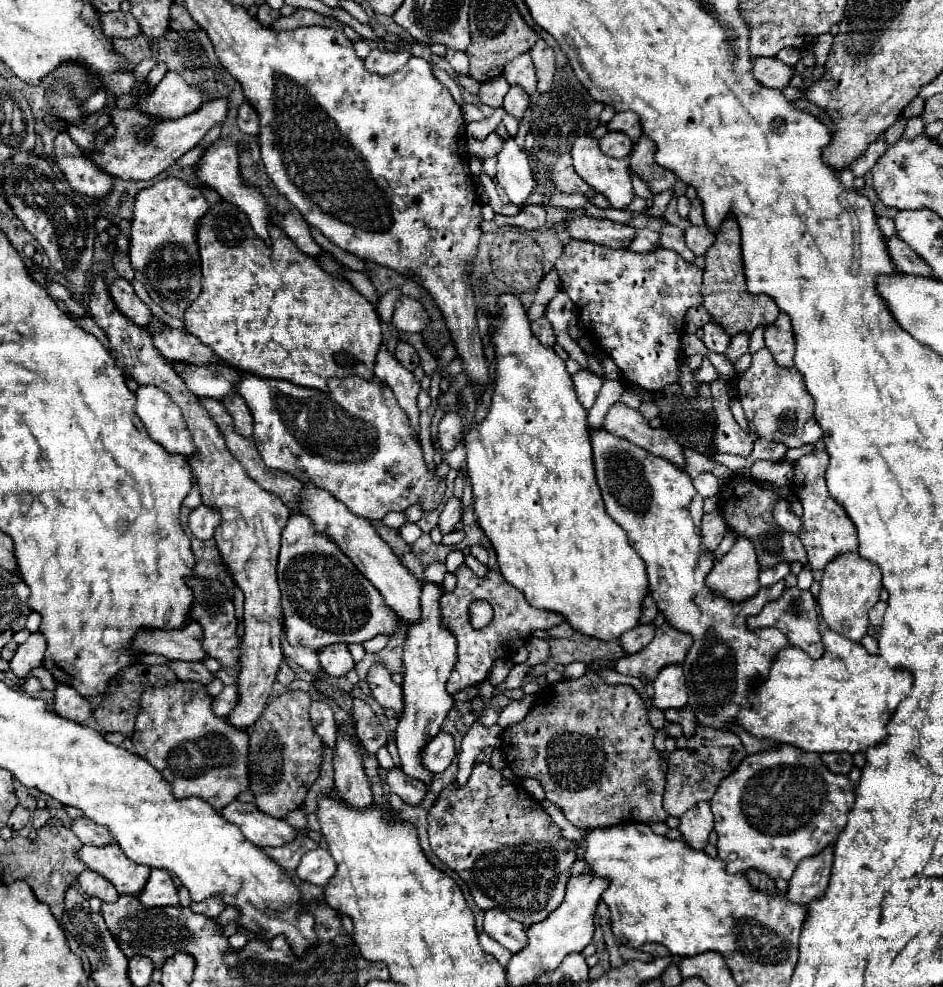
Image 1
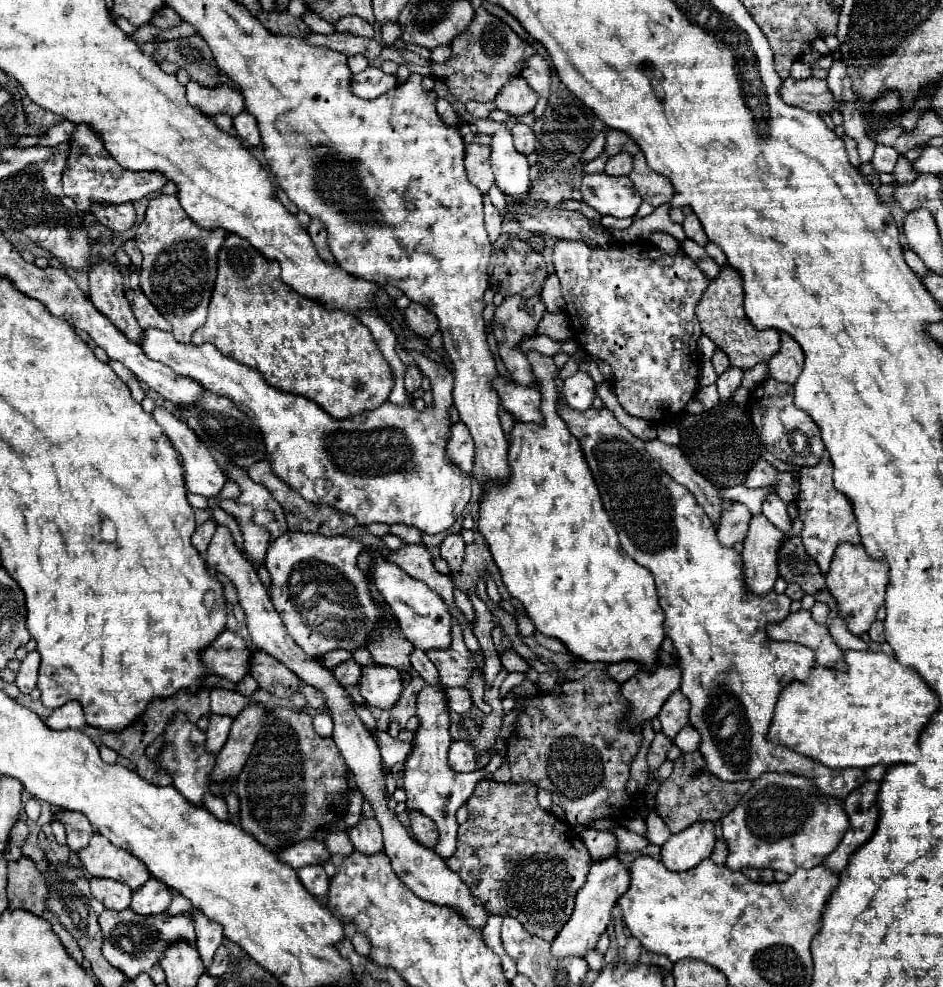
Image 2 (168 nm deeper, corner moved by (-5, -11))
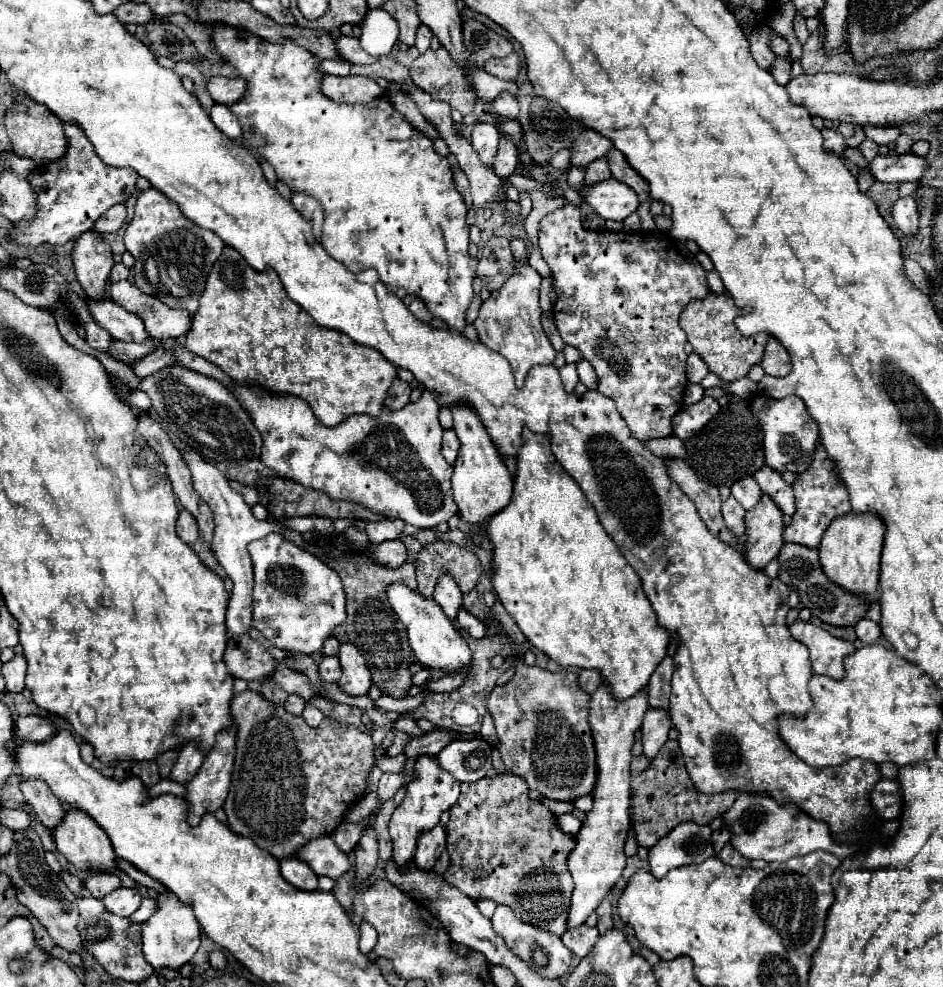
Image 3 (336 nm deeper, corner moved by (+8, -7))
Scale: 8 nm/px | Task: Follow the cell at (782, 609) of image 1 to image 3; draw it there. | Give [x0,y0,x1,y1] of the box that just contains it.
[790,621,856,679]

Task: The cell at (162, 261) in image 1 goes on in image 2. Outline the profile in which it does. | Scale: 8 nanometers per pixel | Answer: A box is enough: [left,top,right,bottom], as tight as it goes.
[137,195,227,343]

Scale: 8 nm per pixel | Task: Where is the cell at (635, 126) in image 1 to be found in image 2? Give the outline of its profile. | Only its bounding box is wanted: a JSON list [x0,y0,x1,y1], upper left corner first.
[605,129,639,157]

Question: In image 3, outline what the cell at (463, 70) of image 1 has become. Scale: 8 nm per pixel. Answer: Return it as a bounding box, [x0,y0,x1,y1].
[414,25,432,53]

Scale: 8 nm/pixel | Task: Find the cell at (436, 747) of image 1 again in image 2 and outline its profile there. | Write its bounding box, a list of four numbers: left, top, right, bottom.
[449,741,477,771]

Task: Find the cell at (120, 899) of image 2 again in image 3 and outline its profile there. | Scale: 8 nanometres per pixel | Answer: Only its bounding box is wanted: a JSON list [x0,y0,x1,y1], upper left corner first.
[84,873,120,899]

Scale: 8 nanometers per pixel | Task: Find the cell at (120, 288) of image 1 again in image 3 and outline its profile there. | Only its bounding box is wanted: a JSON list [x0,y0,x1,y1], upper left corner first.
[110,279,190,339]

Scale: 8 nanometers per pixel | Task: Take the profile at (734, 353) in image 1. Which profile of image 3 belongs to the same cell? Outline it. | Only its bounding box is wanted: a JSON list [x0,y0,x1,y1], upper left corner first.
[672,397,720,439]

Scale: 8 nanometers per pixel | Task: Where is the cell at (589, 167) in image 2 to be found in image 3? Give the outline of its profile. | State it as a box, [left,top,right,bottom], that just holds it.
[568,167,584,189]

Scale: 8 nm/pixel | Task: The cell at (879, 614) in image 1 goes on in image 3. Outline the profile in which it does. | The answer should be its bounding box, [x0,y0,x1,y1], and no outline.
[856,619,880,645]

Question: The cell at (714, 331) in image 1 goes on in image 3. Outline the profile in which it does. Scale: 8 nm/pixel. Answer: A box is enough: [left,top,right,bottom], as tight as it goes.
[686,353,708,383]

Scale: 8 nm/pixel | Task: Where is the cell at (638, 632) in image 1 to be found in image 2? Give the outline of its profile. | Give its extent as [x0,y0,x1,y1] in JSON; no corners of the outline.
[607,661,641,683]

